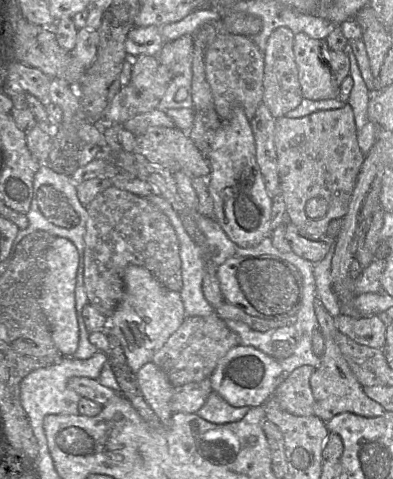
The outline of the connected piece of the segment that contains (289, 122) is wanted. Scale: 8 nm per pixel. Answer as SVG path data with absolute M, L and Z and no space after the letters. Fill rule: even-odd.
M348 104L339 109L316 111L302 118L283 116L276 119L274 145L286 220L302 232L324 236L331 220L346 215L365 159L358 146L357 132L354 113ZM315 197L322 197L329 204L328 212L319 219L306 214L307 202Z

